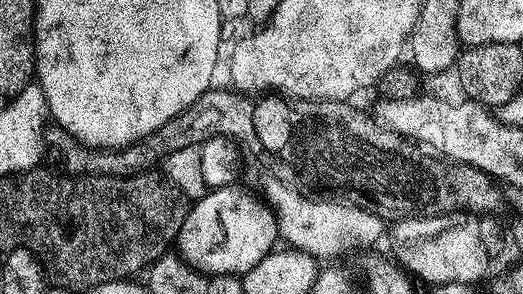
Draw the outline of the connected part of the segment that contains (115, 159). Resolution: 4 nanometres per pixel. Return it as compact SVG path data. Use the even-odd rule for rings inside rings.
M210 87L195 103L191 103L175 119L163 123L151 135L121 149L94 149L79 141L65 139L61 145L61 161L64 172L69 175L92 175L94 177L134 177L140 173L156 170L175 151L183 151L192 145L200 146L212 137L229 137L242 150L257 149L255 119L253 118L252 96L232 87L217 89ZM157 165L157 166L156 166Z

